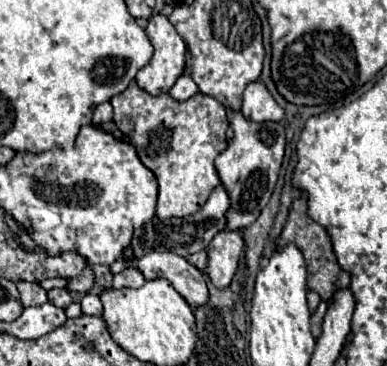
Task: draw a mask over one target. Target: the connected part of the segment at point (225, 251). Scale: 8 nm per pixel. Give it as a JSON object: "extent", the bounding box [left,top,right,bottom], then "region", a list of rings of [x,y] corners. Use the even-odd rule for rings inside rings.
{"extent":[208,231,244,289],"region":[[[220,231],[208,245],[208,277],[218,289],[226,289],[236,273],[244,241],[236,231]]]}

